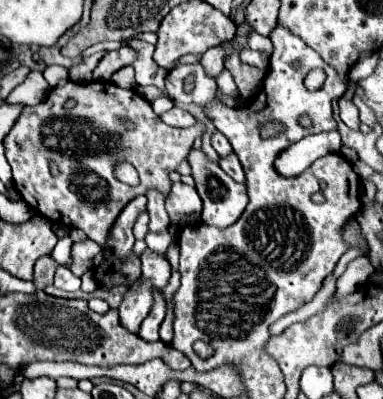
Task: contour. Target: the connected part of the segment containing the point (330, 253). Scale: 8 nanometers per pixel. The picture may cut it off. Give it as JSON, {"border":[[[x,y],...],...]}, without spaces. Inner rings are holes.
{"border":[[[282,23],[276,25],[276,29],[270,35],[270,41],[274,45],[274,51],[270,57],[270,71],[268,71],[256,99],[252,99],[244,109],[232,109],[226,105],[218,105],[214,101],[214,93],[216,93],[214,79],[204,73],[200,63],[176,67],[166,75],[166,91],[168,91],[170,99],[176,99],[178,103],[182,104],[208,105],[206,115],[212,119],[216,129],[226,135],[226,139],[234,147],[234,153],[240,157],[240,163],[246,173],[248,195],[250,195],[250,203],[248,203],[246,211],[234,225],[230,225],[226,229],[218,229],[218,227],[212,227],[206,223],[196,223],[196,225],[186,225],[178,233],[182,285],[174,295],[174,315],[176,315],[176,319],[174,319],[174,349],[188,355],[194,369],[198,369],[198,371],[210,371],[216,365],[222,365],[224,363],[222,357],[252,357],[252,351],[262,351],[264,343],[270,337],[270,325],[274,321],[278,321],[282,315],[296,311],[302,305],[306,305],[308,301],[312,301],[312,297],[320,291],[324,277],[334,271],[338,259],[348,251],[348,245],[344,243],[344,237],[342,237],[342,229],[348,223],[348,219],[352,219],[356,215],[356,211],[360,211],[360,207],[362,207],[360,183],[350,177],[350,173],[354,173],[354,169],[340,153],[328,153],[328,155],[316,159],[302,175],[292,177],[292,179],[280,177],[276,173],[276,169],[274,169],[276,155],[282,153],[292,143],[300,141],[302,135],[314,135],[314,133],[338,129],[338,123],[332,115],[332,99],[338,99],[346,91],[346,83],[330,65],[326,65],[322,61],[322,57],[316,51],[312,51],[298,35],[292,35],[292,31],[288,31]],[[294,61],[300,63],[300,69],[292,67]],[[312,69],[322,69],[326,73],[324,85],[316,91],[310,91],[304,85],[304,79]],[[188,75],[192,75],[192,81],[194,81],[192,91],[184,89],[184,81],[188,79]],[[304,115],[308,115],[312,119],[310,127],[300,125],[300,117],[304,117]],[[268,119],[284,123],[286,131],[278,137],[260,139],[258,127],[260,127],[260,123],[264,123]],[[316,191],[324,193],[324,203],[314,203],[310,199]],[[196,339],[206,341],[214,349],[214,355],[210,359],[202,359],[196,355],[196,351],[192,349]]]}

